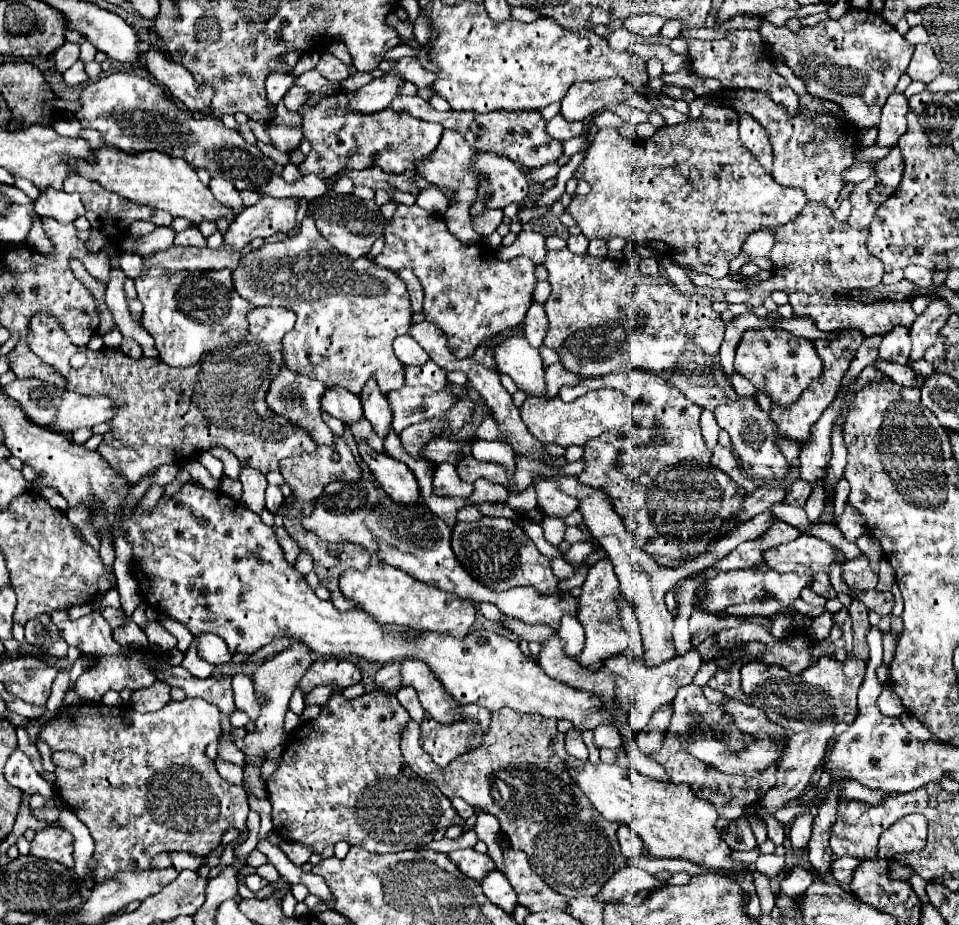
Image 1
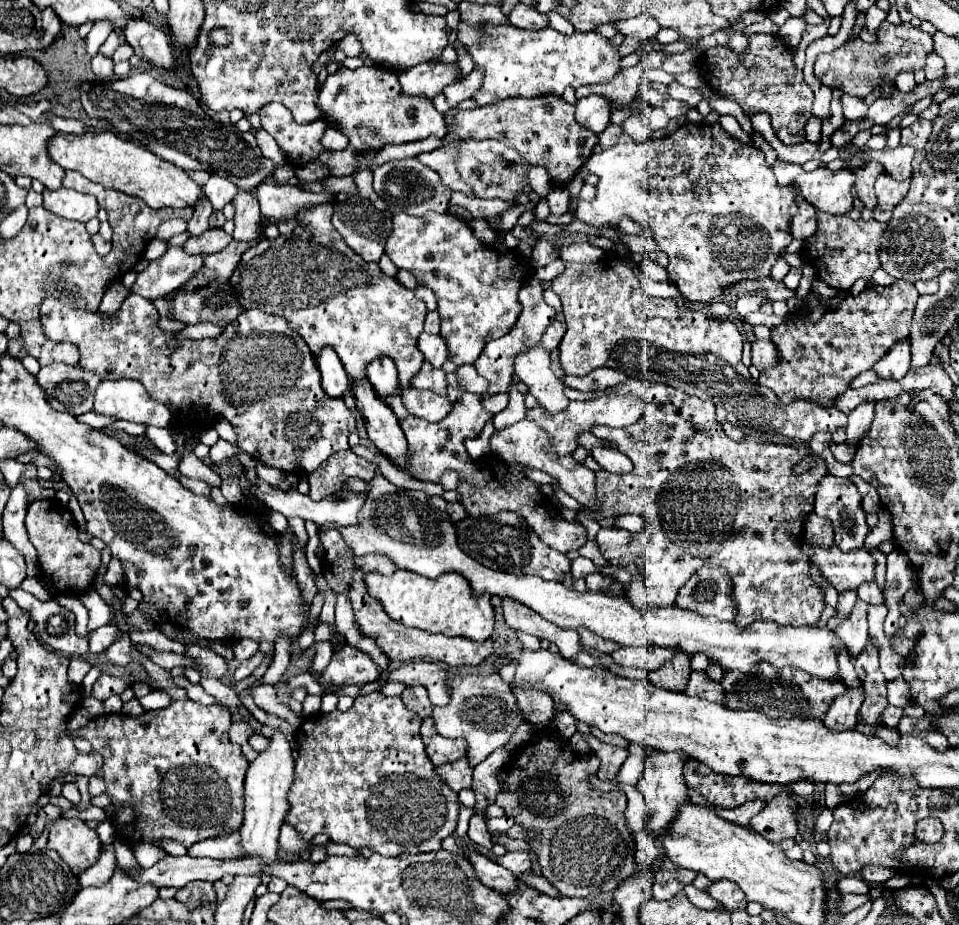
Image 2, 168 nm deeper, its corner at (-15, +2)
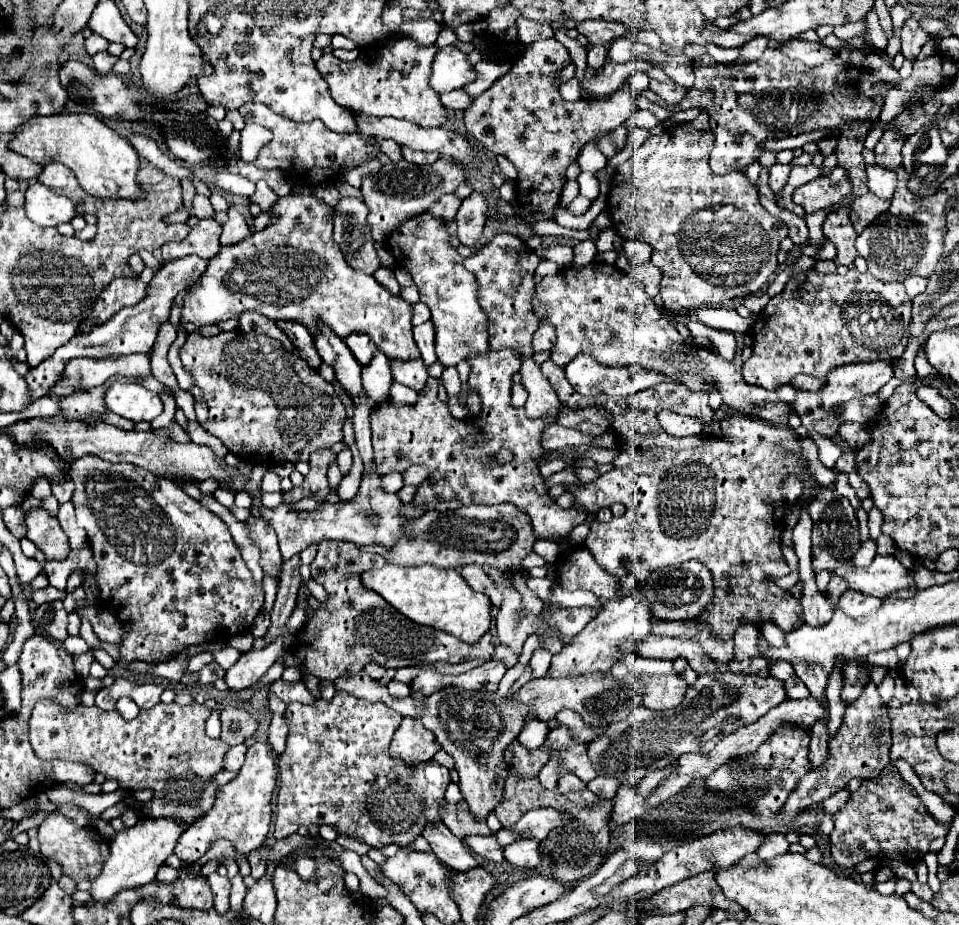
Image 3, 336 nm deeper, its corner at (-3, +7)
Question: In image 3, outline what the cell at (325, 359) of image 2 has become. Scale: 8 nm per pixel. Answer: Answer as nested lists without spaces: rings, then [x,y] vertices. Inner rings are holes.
[[[275,321],[275,325],[279,325],[279,329],[283,329],[283,333],[287,333],[287,337],[291,337],[291,343],[295,343],[295,349],[299,351],[299,355],[313,367],[319,369],[321,357],[315,349],[313,337],[307,329],[303,329],[303,325],[295,325],[293,321]]]

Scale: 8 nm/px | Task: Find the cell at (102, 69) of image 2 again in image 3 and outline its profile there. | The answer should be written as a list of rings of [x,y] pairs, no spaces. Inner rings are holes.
[[[103,51],[103,53],[97,53],[97,55],[93,55],[91,57],[93,59],[93,67],[99,71],[99,73],[109,73],[111,69],[113,69],[113,65],[119,61],[119,57],[113,57],[113,55],[109,55],[107,51]]]

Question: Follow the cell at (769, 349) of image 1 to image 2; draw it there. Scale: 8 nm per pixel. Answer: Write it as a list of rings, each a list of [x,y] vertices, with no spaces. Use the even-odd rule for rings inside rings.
[[[755,340],[751,344],[751,352],[753,352],[753,366],[757,366],[759,370],[767,370],[771,366],[779,364],[779,350],[775,346],[775,342],[767,340]]]

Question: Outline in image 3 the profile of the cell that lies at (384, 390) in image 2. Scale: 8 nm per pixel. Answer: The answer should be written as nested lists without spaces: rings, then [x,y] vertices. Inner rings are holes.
[[[351,333],[351,337],[347,337],[345,343],[361,365],[369,365],[369,361],[373,359],[373,353],[377,351],[375,343],[365,333]]]

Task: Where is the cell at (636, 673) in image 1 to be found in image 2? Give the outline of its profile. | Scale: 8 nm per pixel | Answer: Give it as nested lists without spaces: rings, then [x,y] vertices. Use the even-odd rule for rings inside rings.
[[[631,744],[629,746],[629,756],[627,760],[623,762],[619,774],[617,774],[617,780],[619,782],[625,782],[625,784],[637,784],[641,774],[643,774],[643,764],[645,764],[647,756],[647,748],[645,746],[635,746]]]

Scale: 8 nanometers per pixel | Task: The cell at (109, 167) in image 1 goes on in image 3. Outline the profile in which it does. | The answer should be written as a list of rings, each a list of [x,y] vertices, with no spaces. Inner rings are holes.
[[[59,113],[51,117],[31,117],[15,129],[15,137],[9,141],[9,149],[29,157],[39,165],[47,165],[51,161],[63,163],[77,175],[79,185],[95,197],[141,197],[141,189],[135,183],[139,169],[137,151],[127,139],[119,137],[95,115]]]

